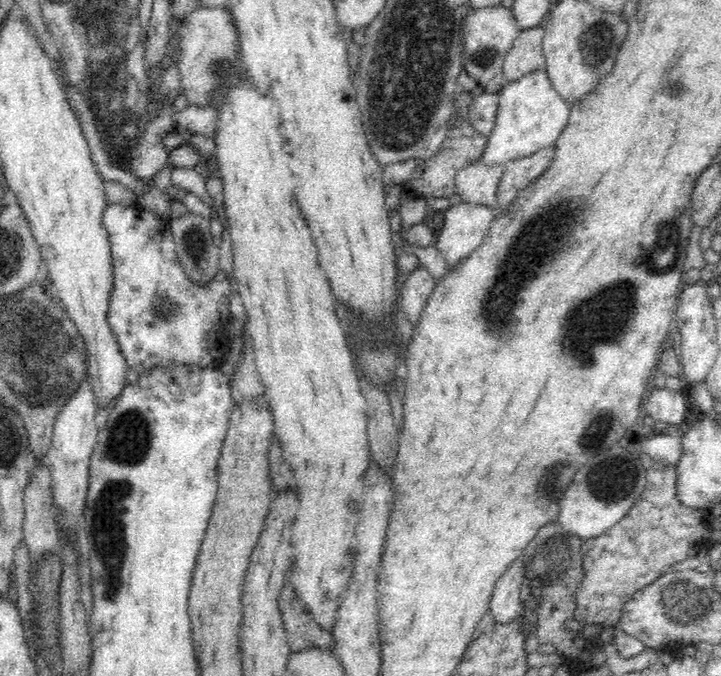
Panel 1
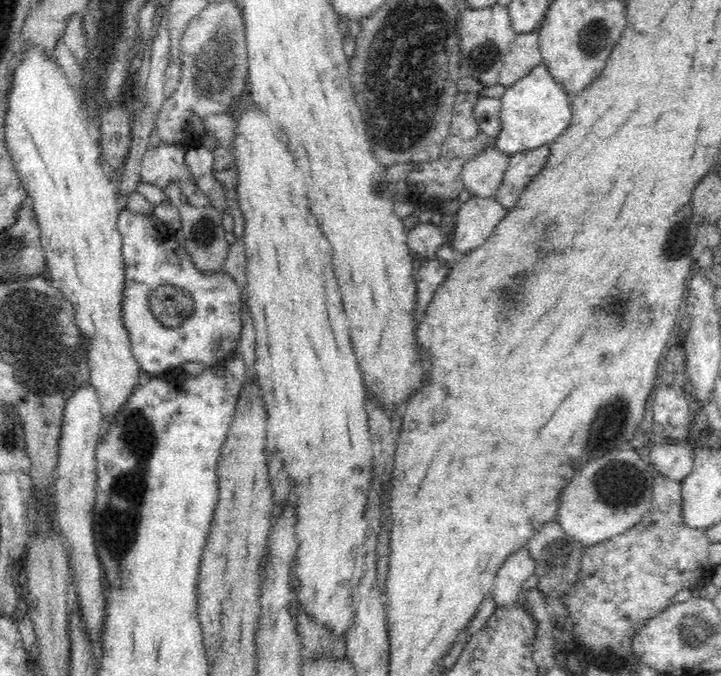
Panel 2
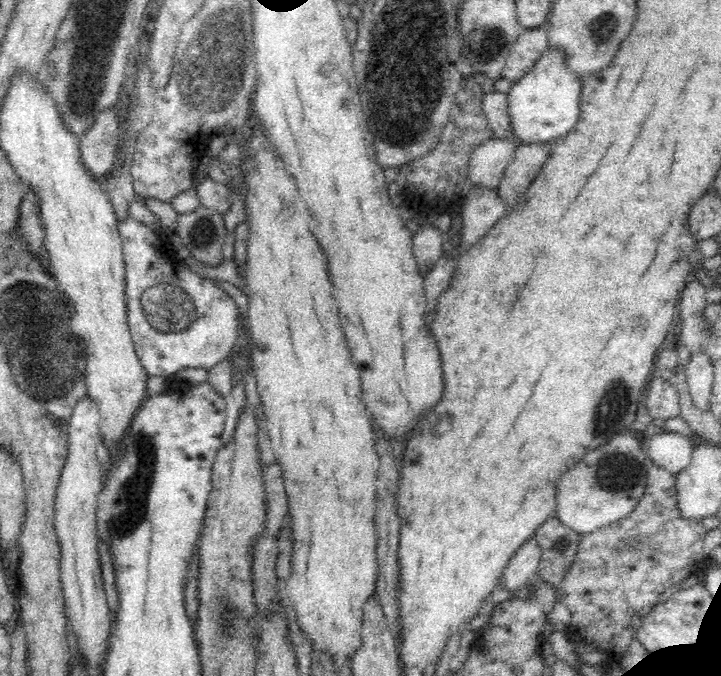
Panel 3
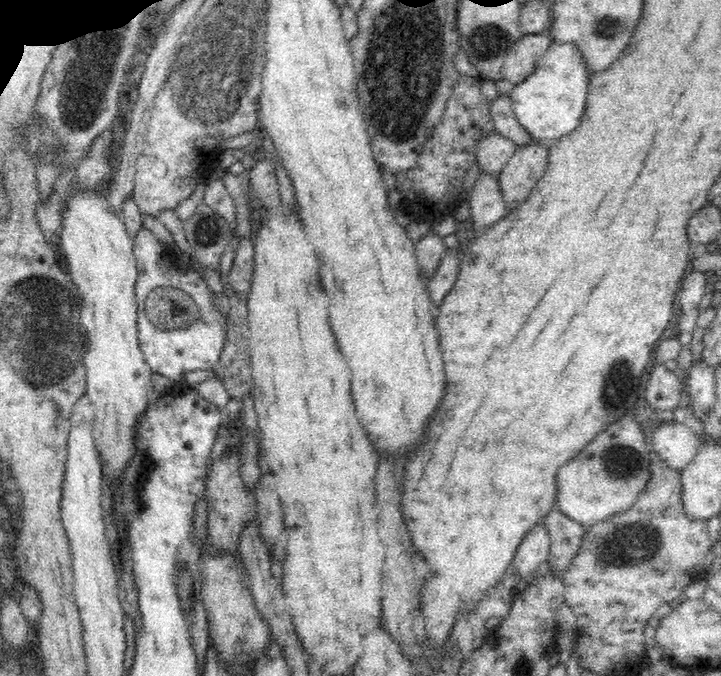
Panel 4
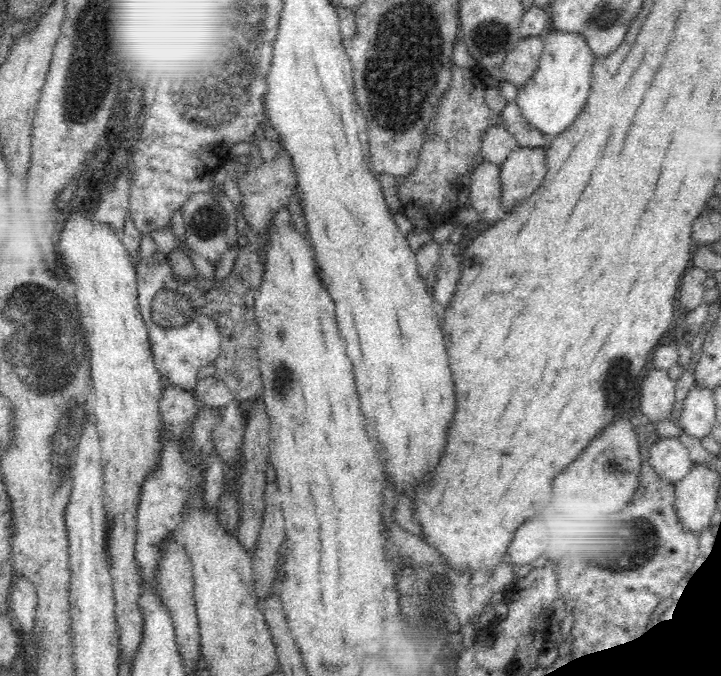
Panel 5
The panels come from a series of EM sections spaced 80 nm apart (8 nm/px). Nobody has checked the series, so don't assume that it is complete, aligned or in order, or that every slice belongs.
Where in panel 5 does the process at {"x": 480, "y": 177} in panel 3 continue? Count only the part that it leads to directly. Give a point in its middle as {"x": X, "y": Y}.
{"x": 497, "y": 145}

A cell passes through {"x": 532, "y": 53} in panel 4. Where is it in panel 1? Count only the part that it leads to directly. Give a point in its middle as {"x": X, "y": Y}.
{"x": 525, "y": 56}

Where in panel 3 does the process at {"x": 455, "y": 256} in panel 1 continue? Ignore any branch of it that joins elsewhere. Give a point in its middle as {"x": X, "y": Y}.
{"x": 484, "y": 209}

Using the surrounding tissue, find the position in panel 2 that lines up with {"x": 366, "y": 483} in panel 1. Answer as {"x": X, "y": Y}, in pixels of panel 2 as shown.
{"x": 365, "y": 473}

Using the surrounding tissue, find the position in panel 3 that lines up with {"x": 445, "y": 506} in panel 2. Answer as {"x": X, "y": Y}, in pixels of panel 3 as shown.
{"x": 447, "y": 515}

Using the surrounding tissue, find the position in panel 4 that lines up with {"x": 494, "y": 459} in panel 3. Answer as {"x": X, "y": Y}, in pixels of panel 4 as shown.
{"x": 492, "y": 452}

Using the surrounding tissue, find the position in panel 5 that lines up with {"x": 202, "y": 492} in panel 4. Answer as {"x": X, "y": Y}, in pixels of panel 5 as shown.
{"x": 205, "y": 493}

